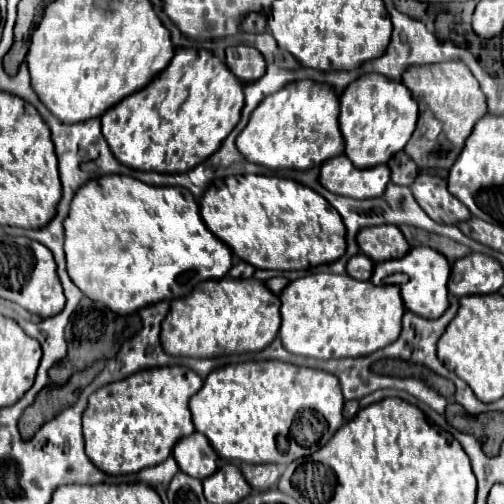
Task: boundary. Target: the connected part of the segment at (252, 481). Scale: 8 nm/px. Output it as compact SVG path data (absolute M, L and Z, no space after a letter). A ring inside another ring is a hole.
M240 464L240 470L242 470L246 482L252 488L258 488L258 490L272 488L280 478L280 468L272 466L272 464L264 464L264 466L244 466L244 464Z

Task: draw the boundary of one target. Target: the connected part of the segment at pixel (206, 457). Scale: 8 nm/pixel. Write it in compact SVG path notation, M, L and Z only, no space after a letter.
M196 432L190 434L188 438L182 438L174 446L172 456L184 474L198 480L204 480L218 470L216 452L212 450L212 446L208 446L206 438Z

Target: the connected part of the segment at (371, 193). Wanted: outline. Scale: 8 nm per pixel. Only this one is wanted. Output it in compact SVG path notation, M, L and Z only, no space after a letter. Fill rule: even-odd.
M342 154L320 166L320 184L340 196L348 198L376 198L384 194L390 174L388 166L376 166L368 170L358 170L352 162Z

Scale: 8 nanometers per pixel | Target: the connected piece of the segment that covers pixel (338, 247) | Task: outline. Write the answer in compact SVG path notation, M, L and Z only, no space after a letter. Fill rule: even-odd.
M242 174L216 180L202 196L200 214L208 230L232 248L238 258L264 270L306 270L308 266L332 264L346 250L346 230L340 214L336 214L336 210L332 210L332 206L328 206L328 202L324 202L324 198L320 198L312 188L288 178Z

